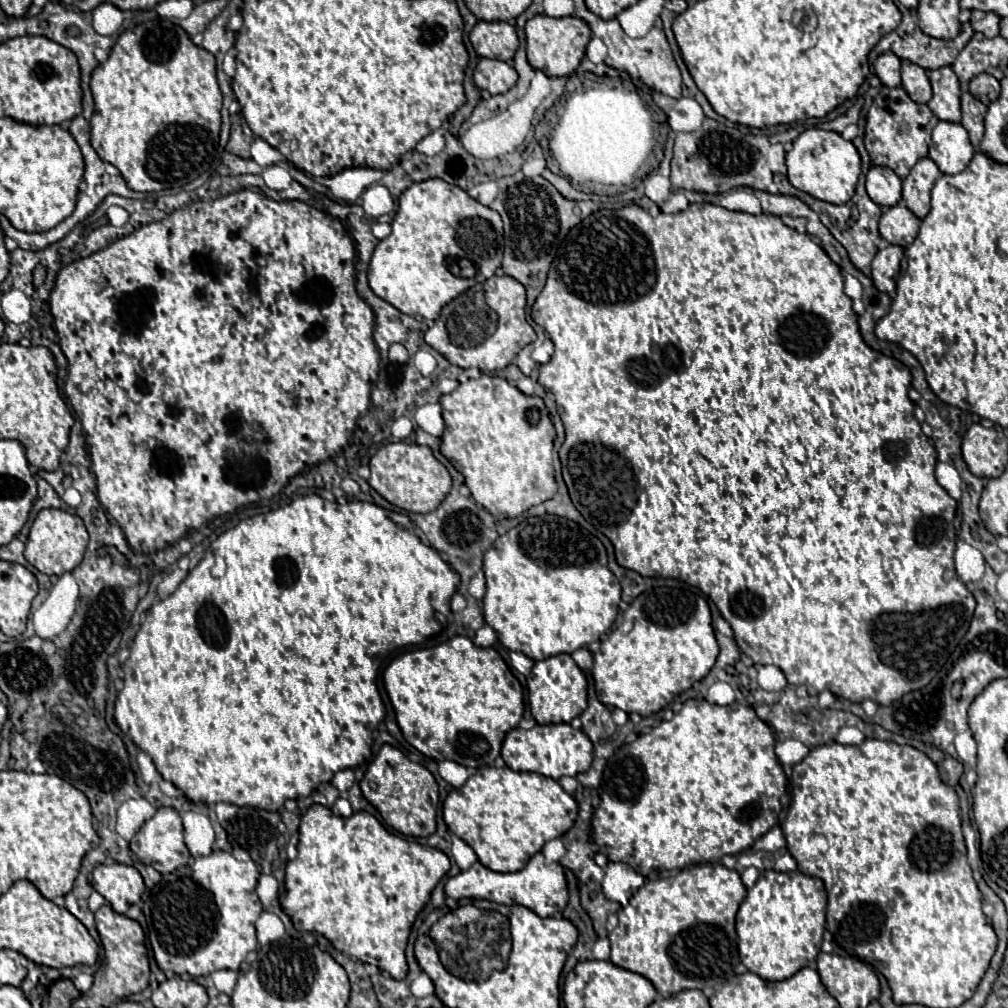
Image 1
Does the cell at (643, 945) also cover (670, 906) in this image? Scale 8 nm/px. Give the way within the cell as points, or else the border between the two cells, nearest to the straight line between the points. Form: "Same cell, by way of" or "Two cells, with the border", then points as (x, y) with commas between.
Same cell, by way of (657, 924)

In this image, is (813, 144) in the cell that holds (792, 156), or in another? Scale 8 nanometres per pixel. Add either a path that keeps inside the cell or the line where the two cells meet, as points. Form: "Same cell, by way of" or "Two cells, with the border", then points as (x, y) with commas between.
Same cell, by way of (801, 145)

